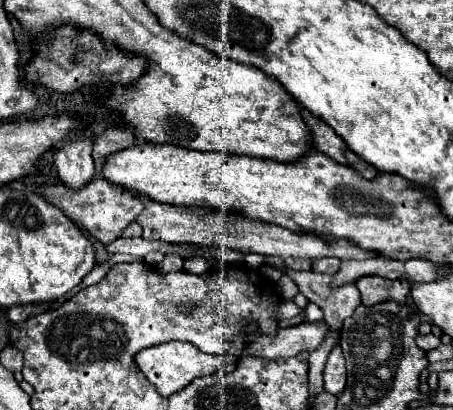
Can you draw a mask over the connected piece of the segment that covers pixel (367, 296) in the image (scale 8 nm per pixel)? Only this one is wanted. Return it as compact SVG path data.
M366 276L356 282L360 294L362 294L362 304L364 306L374 306L386 300L396 300L404 302L408 296L408 284L404 280L388 280L382 276Z

